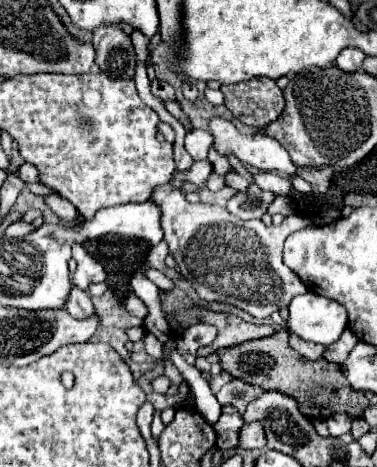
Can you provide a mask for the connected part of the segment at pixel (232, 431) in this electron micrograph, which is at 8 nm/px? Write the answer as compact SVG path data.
M222 406L222 414L220 414L218 422L214 424L214 432L218 436L216 446L220 450L236 448L238 446L238 434L240 434L242 426L244 426L244 420L238 414L238 410L234 406Z

